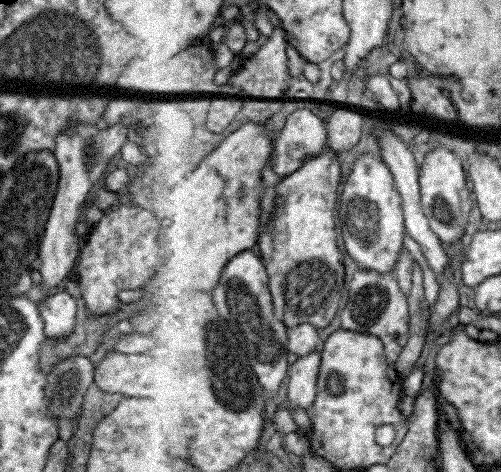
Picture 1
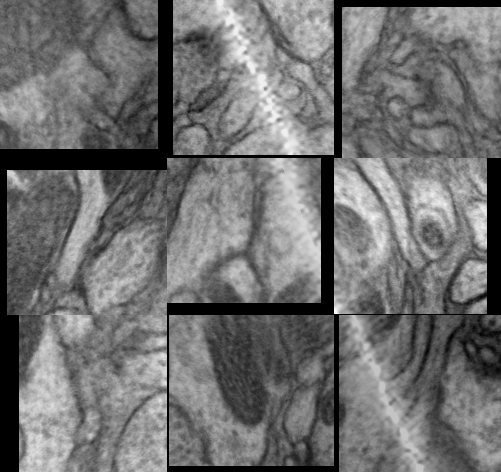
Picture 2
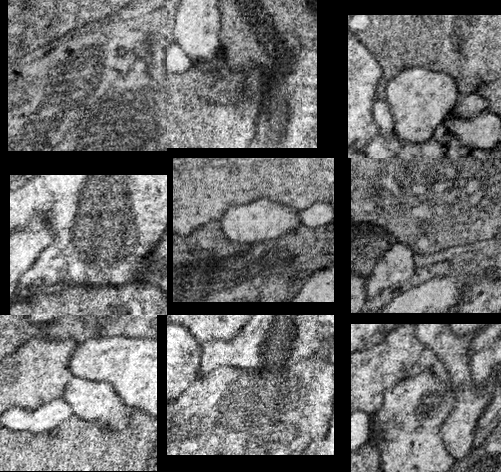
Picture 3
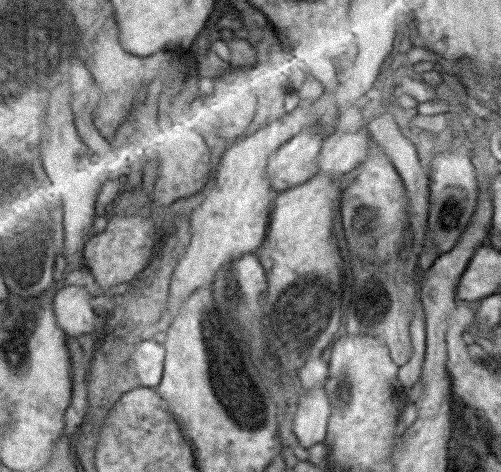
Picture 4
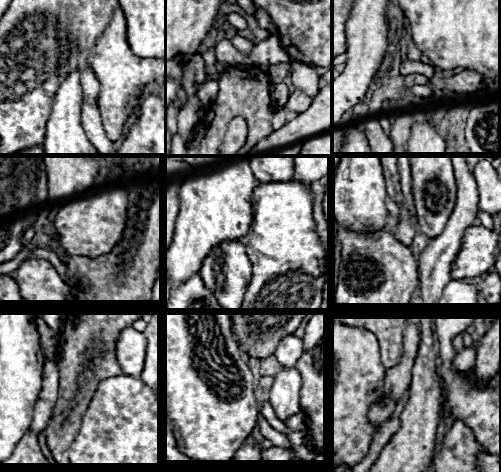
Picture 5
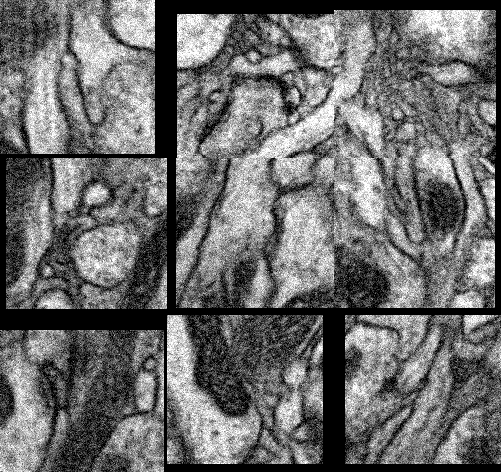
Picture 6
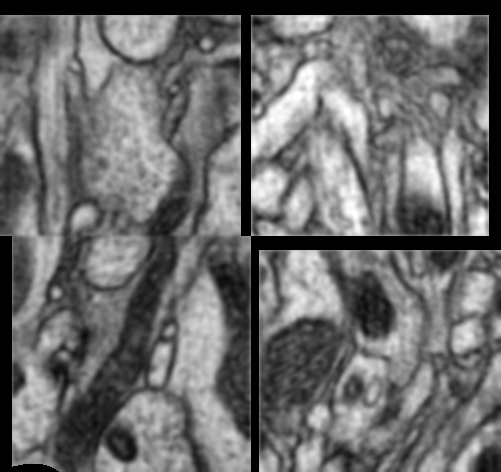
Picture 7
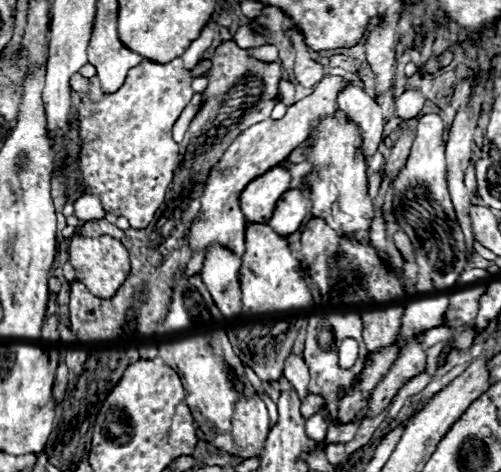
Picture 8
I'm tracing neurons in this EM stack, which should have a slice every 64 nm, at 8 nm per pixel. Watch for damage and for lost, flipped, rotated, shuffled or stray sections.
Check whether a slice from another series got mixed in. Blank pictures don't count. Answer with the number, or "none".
3

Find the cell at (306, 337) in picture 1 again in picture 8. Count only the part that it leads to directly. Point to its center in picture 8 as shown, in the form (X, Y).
(297, 373)

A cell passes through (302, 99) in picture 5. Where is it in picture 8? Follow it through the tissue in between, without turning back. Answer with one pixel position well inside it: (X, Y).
(308, 72)

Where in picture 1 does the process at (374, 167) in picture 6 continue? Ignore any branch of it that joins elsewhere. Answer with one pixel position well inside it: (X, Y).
(371, 216)

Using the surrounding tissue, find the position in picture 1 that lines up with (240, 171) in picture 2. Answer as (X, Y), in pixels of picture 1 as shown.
(251, 175)

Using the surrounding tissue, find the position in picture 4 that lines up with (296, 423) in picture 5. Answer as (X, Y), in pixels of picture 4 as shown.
(322, 450)

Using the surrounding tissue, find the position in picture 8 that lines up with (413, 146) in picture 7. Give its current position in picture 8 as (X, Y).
(421, 149)

